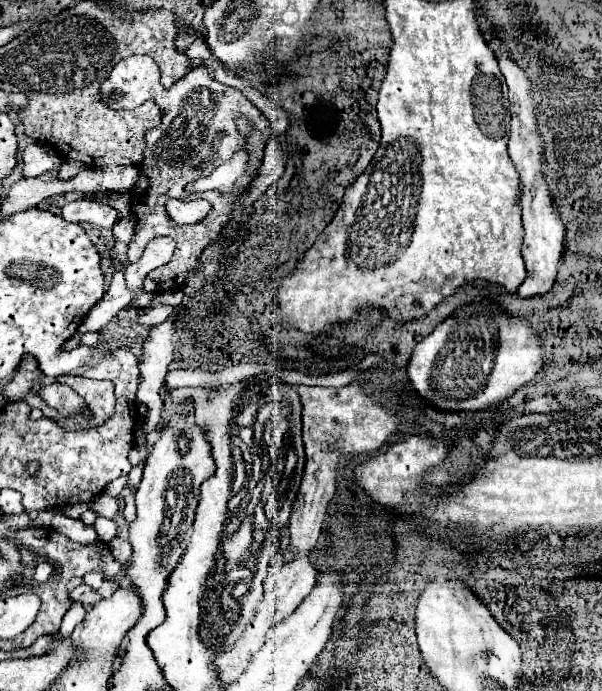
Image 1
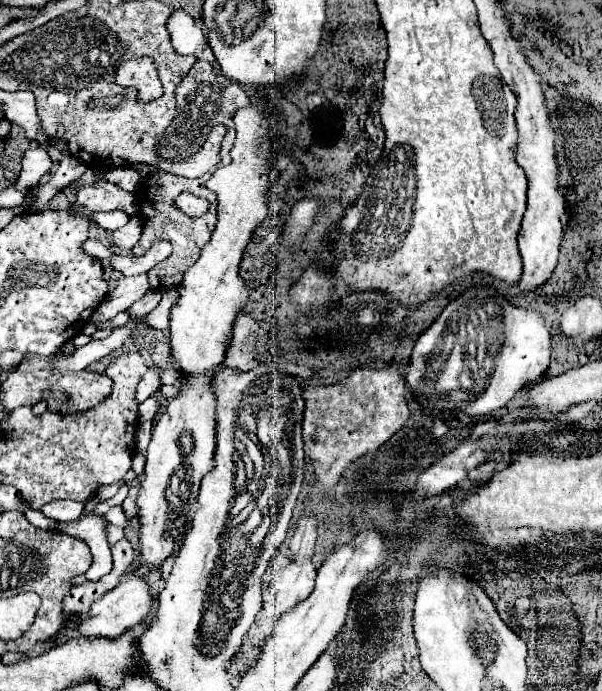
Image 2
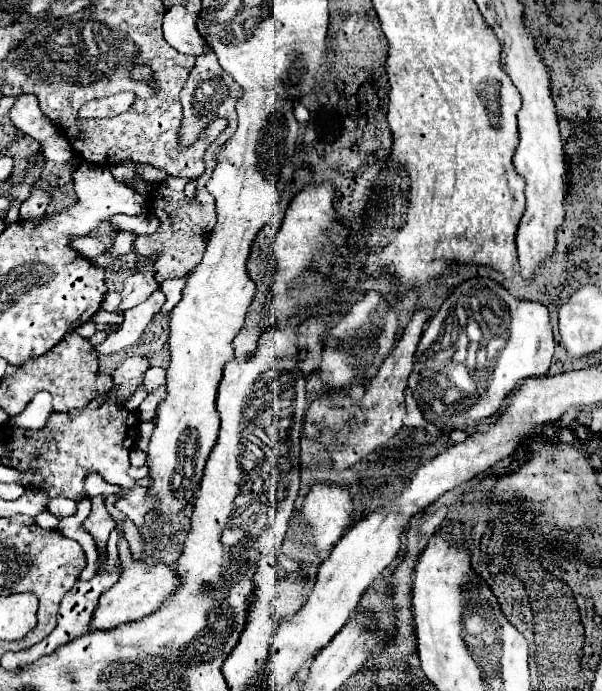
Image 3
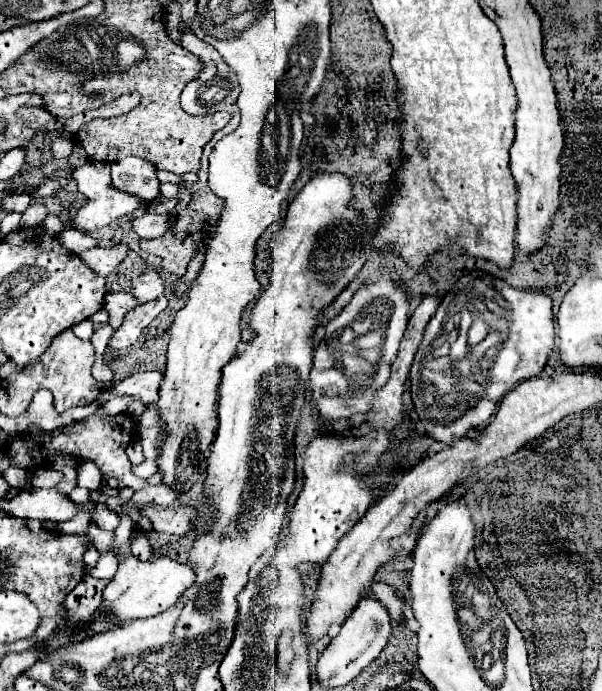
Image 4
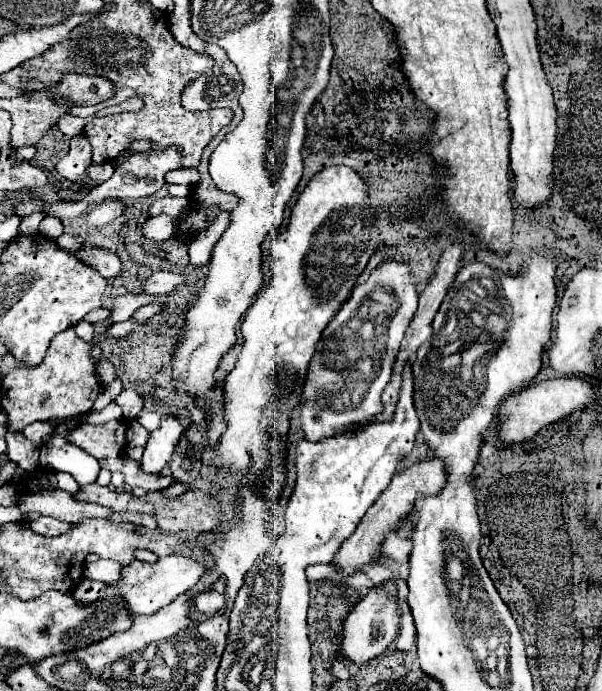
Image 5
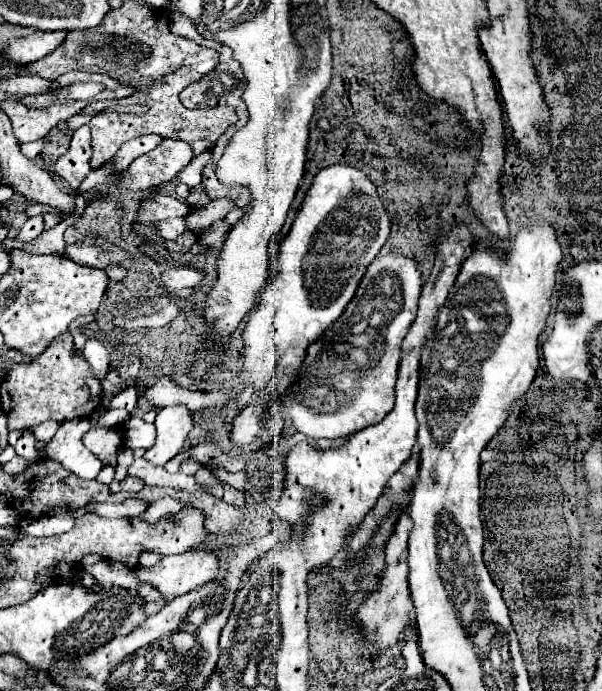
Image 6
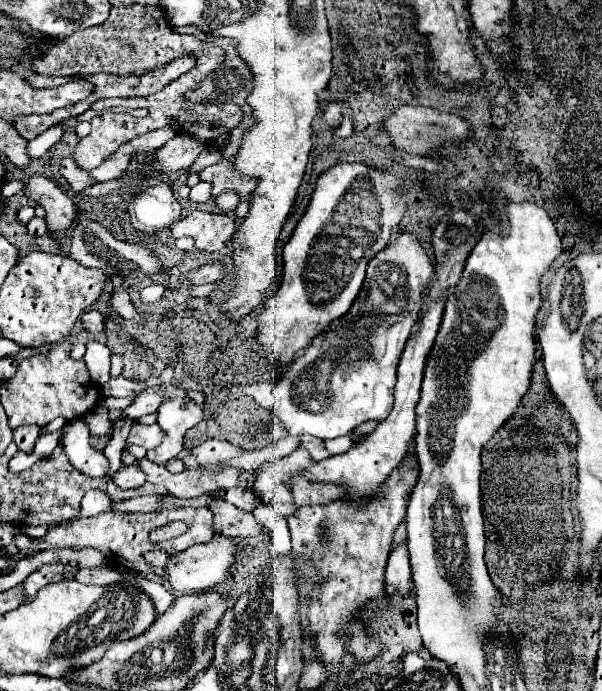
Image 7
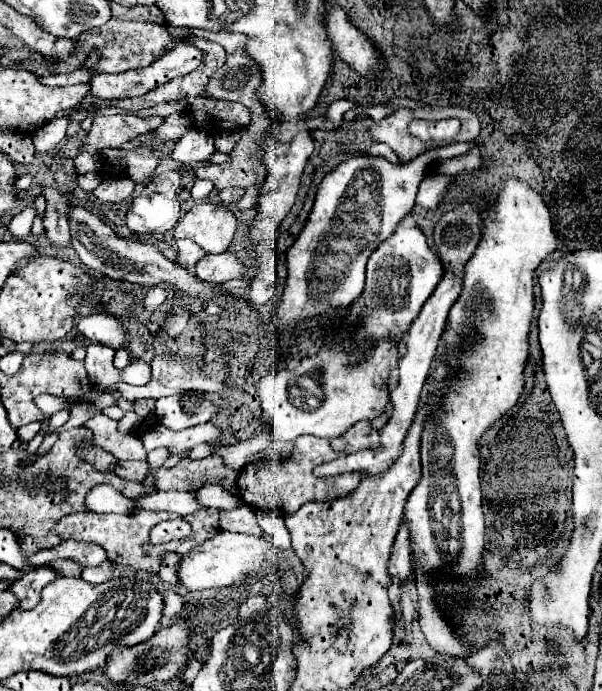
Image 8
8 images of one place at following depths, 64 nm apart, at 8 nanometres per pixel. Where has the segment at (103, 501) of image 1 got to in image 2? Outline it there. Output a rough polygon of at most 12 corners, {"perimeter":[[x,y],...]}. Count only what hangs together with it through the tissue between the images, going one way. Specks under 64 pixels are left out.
{"perimeter":[[114,506],[104,516],[110,524],[128,528],[130,520],[120,506]]}

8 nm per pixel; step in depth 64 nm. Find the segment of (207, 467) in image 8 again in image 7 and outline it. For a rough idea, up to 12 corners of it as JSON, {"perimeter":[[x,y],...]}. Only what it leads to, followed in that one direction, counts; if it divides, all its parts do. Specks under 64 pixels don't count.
{"perimeter":[[150,460],[138,464],[148,482],[176,498],[238,486],[244,472],[216,462],[216,472],[198,466],[178,474]]}

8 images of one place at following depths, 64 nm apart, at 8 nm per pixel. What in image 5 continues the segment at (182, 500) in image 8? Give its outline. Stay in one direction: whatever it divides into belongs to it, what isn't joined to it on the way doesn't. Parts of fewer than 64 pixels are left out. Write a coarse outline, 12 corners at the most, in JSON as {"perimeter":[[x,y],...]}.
{"perimeter":[[64,490],[22,496],[30,520],[54,516],[76,524],[84,516],[110,518],[114,510],[76,502]]}

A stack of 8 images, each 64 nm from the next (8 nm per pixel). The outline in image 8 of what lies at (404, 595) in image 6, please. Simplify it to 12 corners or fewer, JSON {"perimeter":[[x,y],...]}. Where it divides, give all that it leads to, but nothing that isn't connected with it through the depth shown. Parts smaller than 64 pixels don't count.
{"perimeter":[[402,520],[388,572],[406,580],[412,574],[412,536]]}

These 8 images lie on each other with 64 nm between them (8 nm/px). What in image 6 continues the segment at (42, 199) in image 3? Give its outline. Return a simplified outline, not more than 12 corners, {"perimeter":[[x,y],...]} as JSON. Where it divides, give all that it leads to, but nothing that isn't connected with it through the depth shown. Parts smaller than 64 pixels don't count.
{"perimeter":[[32,216],[20,228],[18,240],[30,242],[44,230],[42,216]]}

